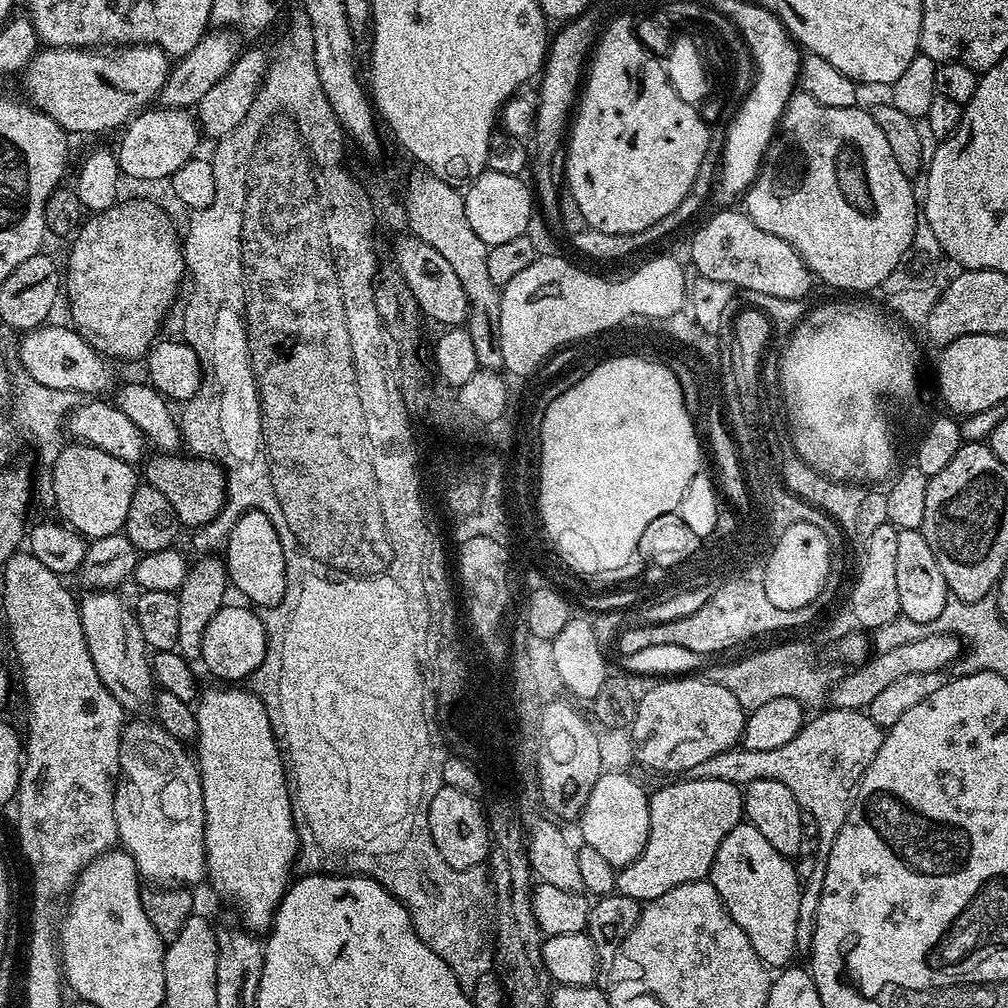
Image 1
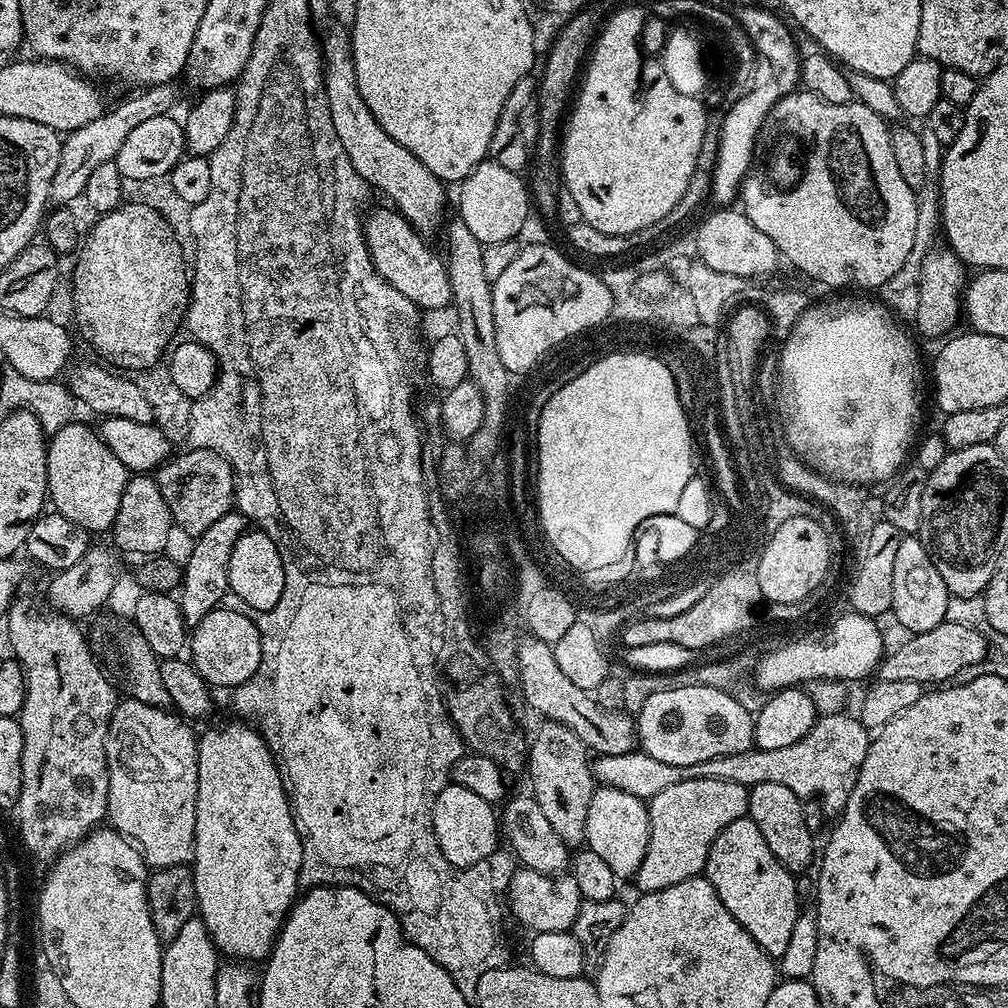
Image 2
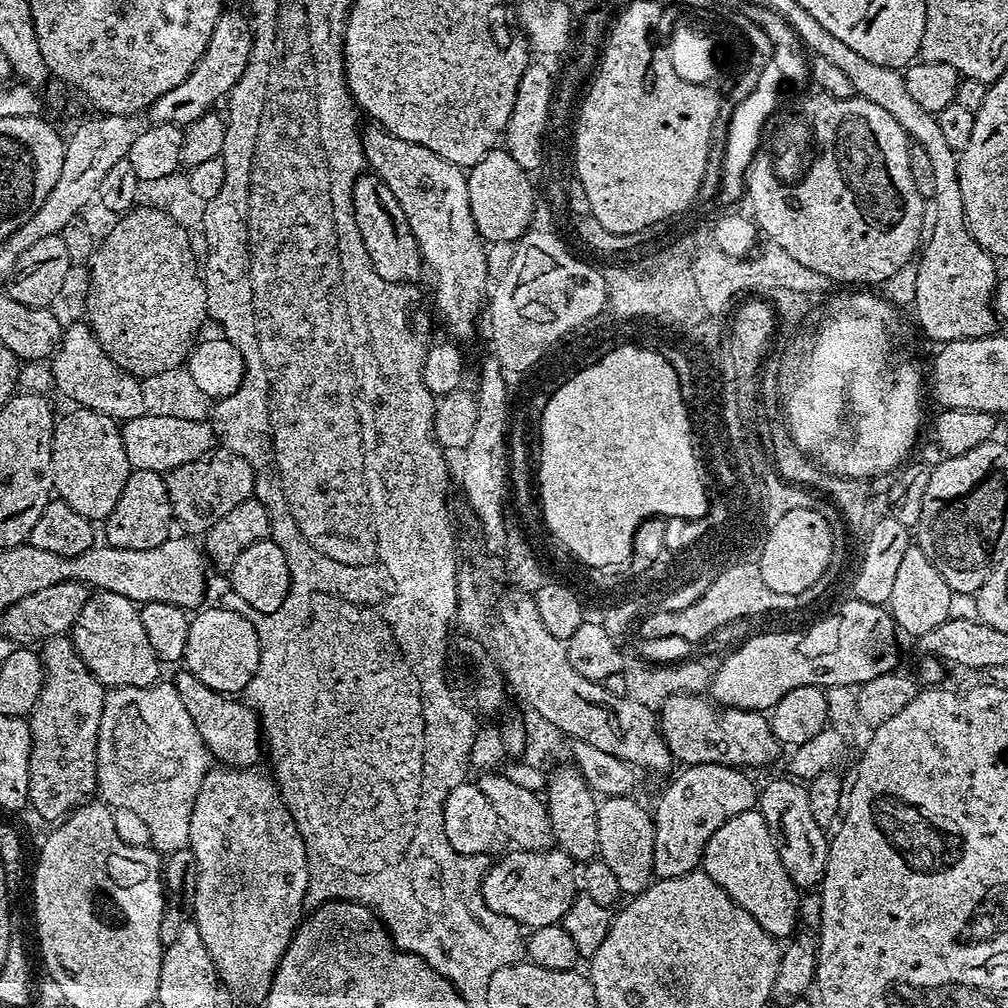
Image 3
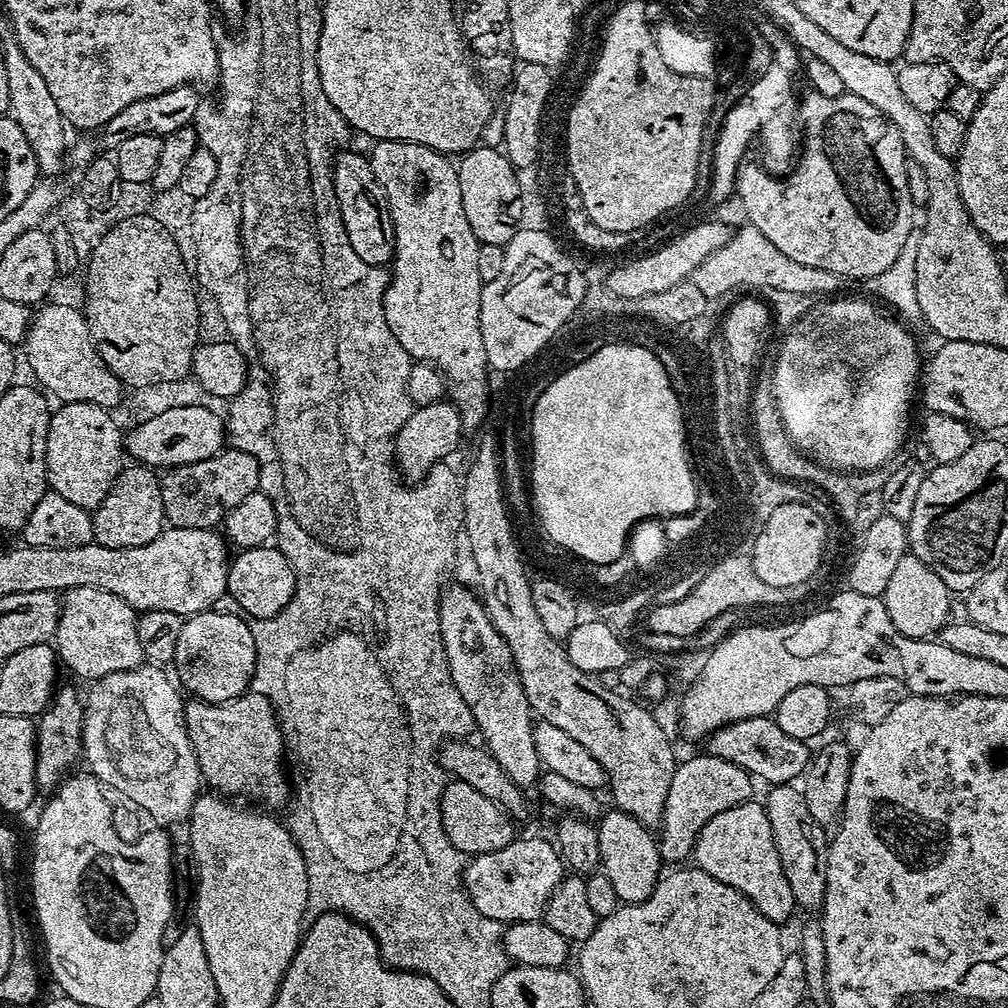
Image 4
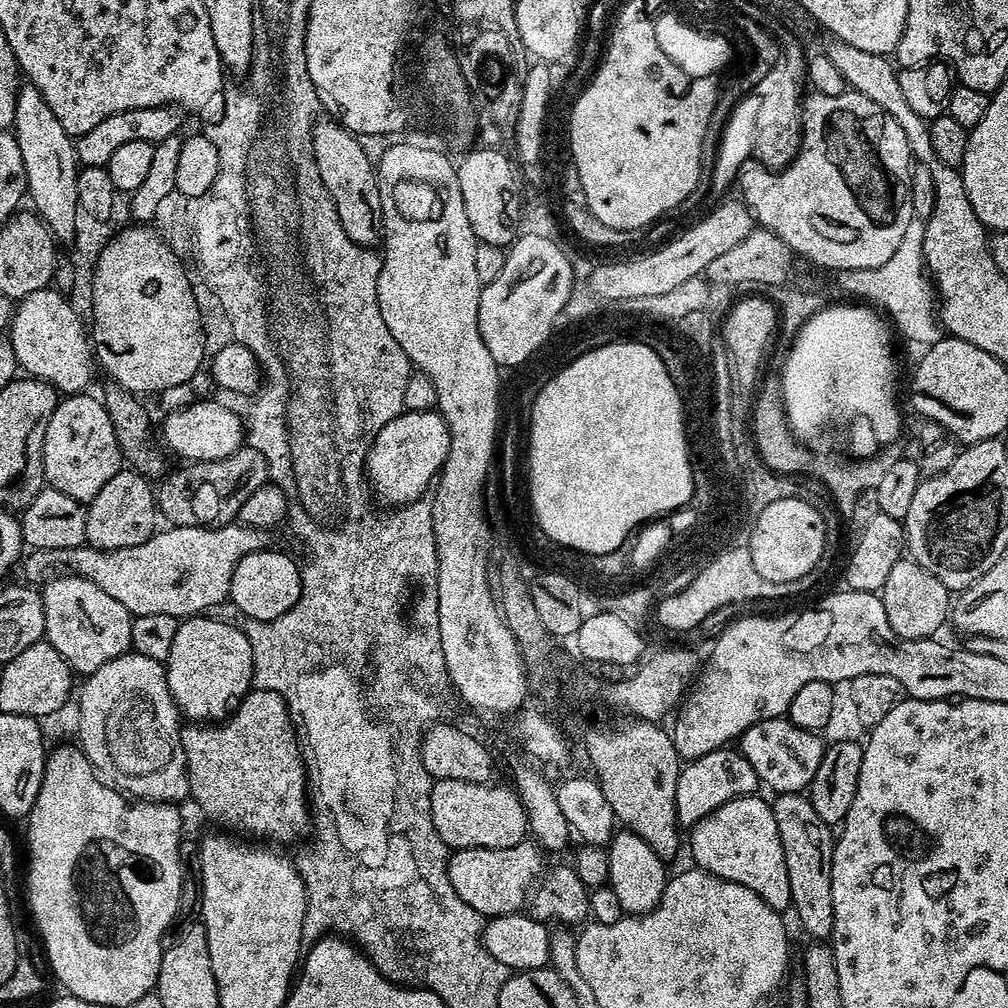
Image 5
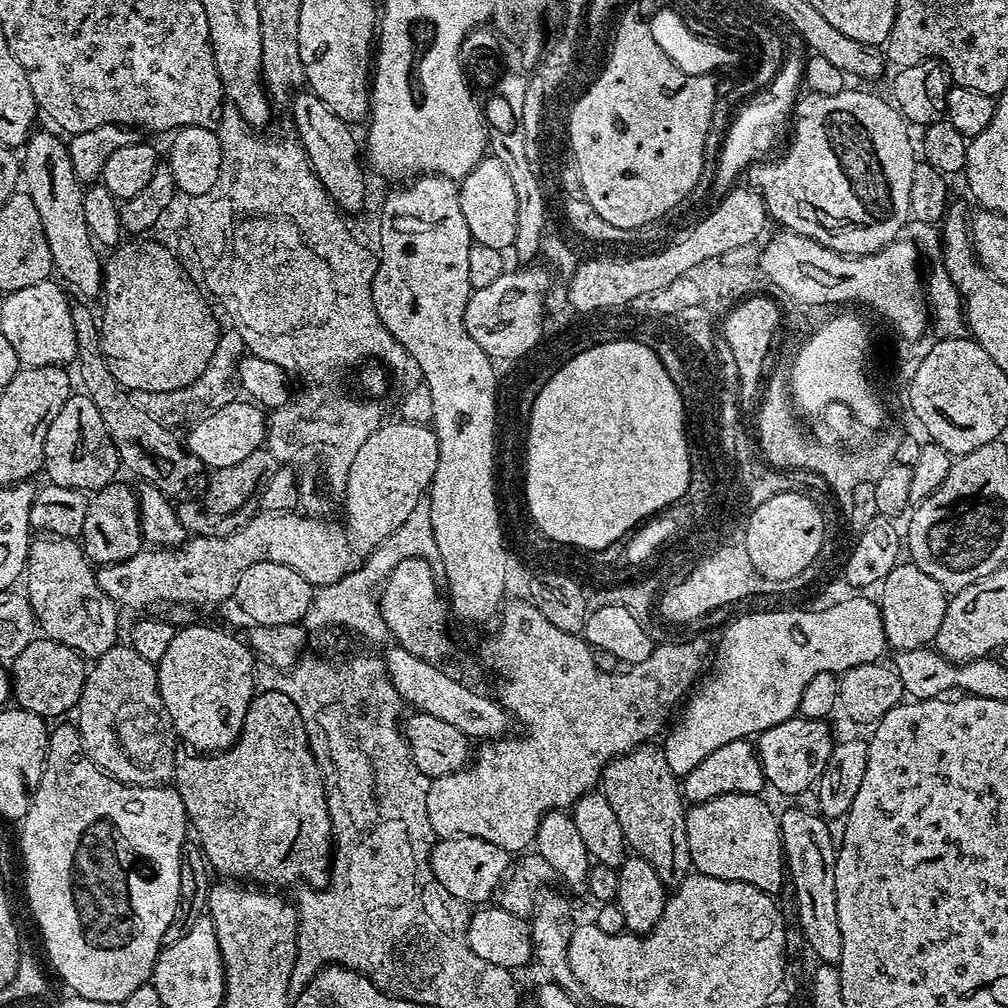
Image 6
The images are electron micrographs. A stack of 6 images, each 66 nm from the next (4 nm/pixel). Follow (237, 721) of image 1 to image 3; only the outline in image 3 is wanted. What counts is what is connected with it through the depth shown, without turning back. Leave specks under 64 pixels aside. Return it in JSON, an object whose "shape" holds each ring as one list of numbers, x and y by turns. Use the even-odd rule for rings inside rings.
{"shape":[[222,766,209,767,206,778,202,778,202,790,198,790,198,798,194,798,194,814,190,814,190,838,188,848,194,861,194,881,196,880,196,897,190,900,190,912,194,923,198,926,198,934,202,934,202,942,206,942,206,950,210,950,210,958,216,967,219,983,225,989,233,988,248,1004,263,1005,272,989,272,979,280,966,280,959,286,954,292,936,302,923,306,909,306,893,308,891,308,874,306,846,302,842,302,834,280,797,280,789,276,787,275,779,264,778,255,773,255,769,229,769]]}

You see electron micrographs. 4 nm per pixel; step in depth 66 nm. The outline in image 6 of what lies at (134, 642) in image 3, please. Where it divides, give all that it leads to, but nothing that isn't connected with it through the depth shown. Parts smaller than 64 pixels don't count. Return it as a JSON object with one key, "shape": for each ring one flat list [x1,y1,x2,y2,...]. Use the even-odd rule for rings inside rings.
{"shape":[[50,535,33,539,29,546,27,580,26,595,32,607,32,613,36,616,39,631,47,639,58,642,62,646,70,646,70,650,85,658,101,656,106,654,106,650,116,647,118,643,116,635,120,632,120,616,116,613,118,605,98,586,96,568,88,559,79,539]]}

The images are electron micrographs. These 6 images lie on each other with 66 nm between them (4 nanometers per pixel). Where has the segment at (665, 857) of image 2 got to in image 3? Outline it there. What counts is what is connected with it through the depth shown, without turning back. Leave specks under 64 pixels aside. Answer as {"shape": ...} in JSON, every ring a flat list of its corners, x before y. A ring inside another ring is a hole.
{"shape":[[690,764,668,784,654,807,654,866,653,873,659,879,678,878,695,872,704,859,704,847,710,842,710,834,722,826,734,814,751,812,758,804,758,784,751,780,742,768,725,764]]}

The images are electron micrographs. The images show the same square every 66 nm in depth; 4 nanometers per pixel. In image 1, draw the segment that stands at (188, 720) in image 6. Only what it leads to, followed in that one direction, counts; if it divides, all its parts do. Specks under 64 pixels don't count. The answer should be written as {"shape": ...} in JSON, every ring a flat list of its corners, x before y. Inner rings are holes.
{"shape":[[231,604,220,608,218,614,214,614,214,618,210,618,210,626,206,626,206,634,202,634,200,660,220,679,217,681,244,682,258,670,258,666,262,666,268,639,259,611,248,606,239,608,238,605]]}

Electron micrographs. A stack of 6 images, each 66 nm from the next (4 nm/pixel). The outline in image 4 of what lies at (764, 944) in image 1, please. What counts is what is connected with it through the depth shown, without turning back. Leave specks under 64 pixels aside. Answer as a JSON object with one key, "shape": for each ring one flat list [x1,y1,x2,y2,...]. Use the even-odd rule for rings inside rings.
{"shape":[[755,799,730,806,730,810,722,810,722,814,714,814,714,818,702,826,696,839,694,864,710,874,710,878,718,878,718,882,734,886,734,890,750,898,752,905,775,924,783,925,784,920,791,918,792,911,797,911,790,882,786,882,786,874,782,870,782,858,778,858,778,846,774,846,770,818,763,803]]}

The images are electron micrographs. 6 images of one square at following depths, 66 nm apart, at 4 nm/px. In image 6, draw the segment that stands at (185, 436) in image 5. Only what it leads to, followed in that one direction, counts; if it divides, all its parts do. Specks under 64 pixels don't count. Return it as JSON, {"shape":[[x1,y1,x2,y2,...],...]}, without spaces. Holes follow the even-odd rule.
{"shape":[[237,398,218,410,209,412,191,425,186,447,201,460,208,470,229,468,242,462,254,450,265,447,268,438,268,421,265,409,248,398]]}

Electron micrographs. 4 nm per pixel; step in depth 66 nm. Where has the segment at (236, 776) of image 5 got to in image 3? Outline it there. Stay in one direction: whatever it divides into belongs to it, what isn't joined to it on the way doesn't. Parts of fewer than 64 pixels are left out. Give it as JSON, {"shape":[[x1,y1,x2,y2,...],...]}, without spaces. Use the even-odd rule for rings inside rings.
{"shape":[[180,670,174,677,174,683,178,698,182,698,190,718,194,718,194,726,198,726,198,734,202,734,202,742,208,748,208,755,213,761,229,769,251,769,258,765,256,763,260,760,262,729,255,709,239,699,229,698,225,693,210,690,210,686,198,682,198,678,194,678,194,674,187,670]]}

